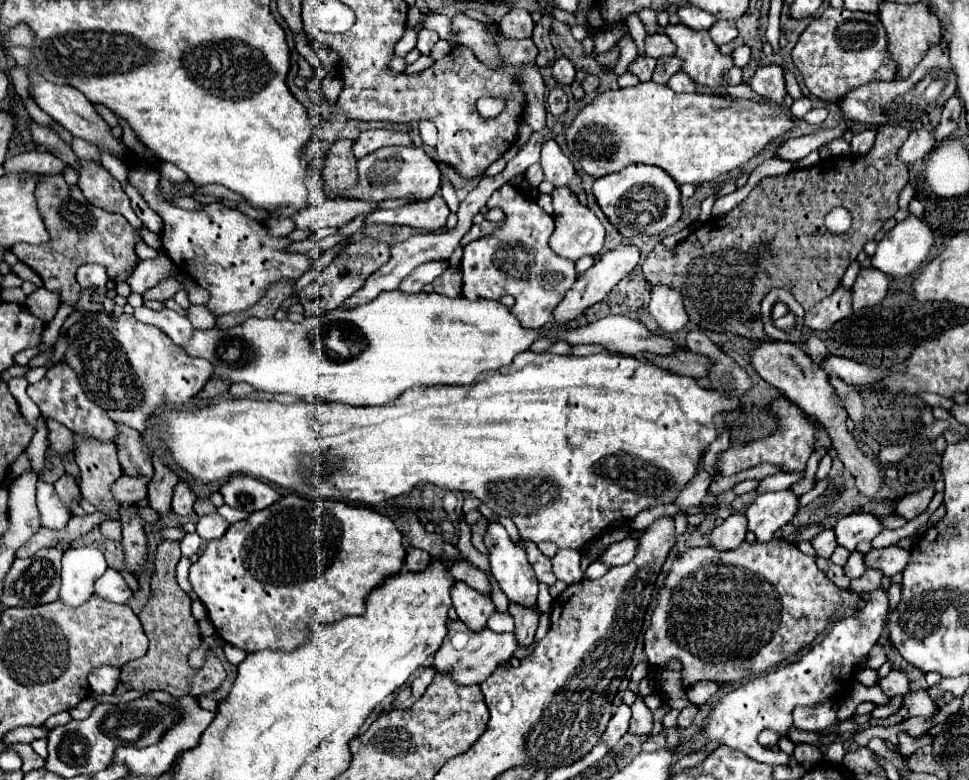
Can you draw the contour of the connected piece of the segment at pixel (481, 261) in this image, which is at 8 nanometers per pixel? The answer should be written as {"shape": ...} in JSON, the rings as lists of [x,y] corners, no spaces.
{"shape":[[[507,183],[497,189],[487,201],[487,207],[505,209],[505,223],[491,235],[465,245],[465,253],[461,259],[463,297],[475,301],[513,295],[515,305],[511,307],[511,311],[521,321],[521,325],[539,329],[549,323],[553,309],[561,303],[563,295],[575,283],[575,263],[559,259],[559,255],[555,255],[555,251],[551,251],[549,247],[549,237],[555,229],[553,217],[535,203],[527,207],[527,199],[513,185]]]}

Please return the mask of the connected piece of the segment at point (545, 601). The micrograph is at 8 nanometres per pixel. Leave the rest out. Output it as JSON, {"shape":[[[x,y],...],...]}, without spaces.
{"shape":[[[539,582],[539,592],[537,597],[537,605],[541,613],[548,613],[551,611],[551,606],[554,599],[549,593],[547,585]]]}

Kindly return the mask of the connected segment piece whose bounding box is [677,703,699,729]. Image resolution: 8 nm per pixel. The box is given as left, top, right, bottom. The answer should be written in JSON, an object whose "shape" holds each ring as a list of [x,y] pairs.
{"shape":[[[689,703],[689,707],[685,707],[685,709],[681,709],[681,713],[679,713],[679,719],[677,719],[679,727],[681,727],[681,729],[689,727],[689,725],[693,723],[693,719],[695,719],[697,711],[699,711],[699,709],[697,709],[697,705],[693,705],[693,703]]]}

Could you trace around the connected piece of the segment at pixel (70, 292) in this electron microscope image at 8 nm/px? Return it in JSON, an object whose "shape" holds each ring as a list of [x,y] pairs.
{"shape":[[[61,173],[41,177],[41,183],[37,183],[35,189],[35,199],[51,239],[41,245],[15,243],[11,251],[21,263],[29,265],[41,275],[49,291],[57,291],[61,295],[61,303],[73,305],[79,299],[81,287],[75,279],[75,271],[83,263],[105,265],[109,279],[115,279],[115,275],[131,269],[137,263],[135,243],[139,241],[139,231],[133,229],[127,219],[123,219],[123,215],[103,211],[101,207],[91,207],[91,203],[83,199],[79,187],[65,183]]]}

